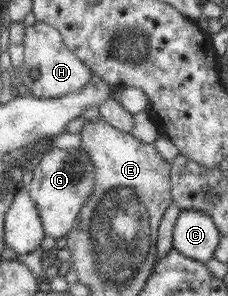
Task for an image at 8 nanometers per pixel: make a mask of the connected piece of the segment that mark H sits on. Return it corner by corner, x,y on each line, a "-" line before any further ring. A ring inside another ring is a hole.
36,21
33,26
27,26
25,37
25,62
21,68
24,91
38,97
57,98
69,93
79,92
88,85
93,71
75,53
68,49
63,34
48,22
-
34,69
41,70
38,77
34,77

